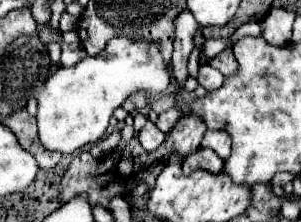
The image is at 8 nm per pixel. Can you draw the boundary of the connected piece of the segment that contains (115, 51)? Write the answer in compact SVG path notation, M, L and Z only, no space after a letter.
M115 37L99 55L87 55L79 63L67 69L57 69L43 85L43 89L37 93L39 99L39 111L37 111L37 123L39 123L39 139L43 147L49 151L59 151L63 155L71 155L77 149L81 149L87 143L97 143L117 107L123 105L123 101L137 93L137 91L153 91L155 95L161 95L167 91L171 81L171 73L167 69L167 63L163 61L163 55L159 51L159 43L153 39L129 39L129 37Z

